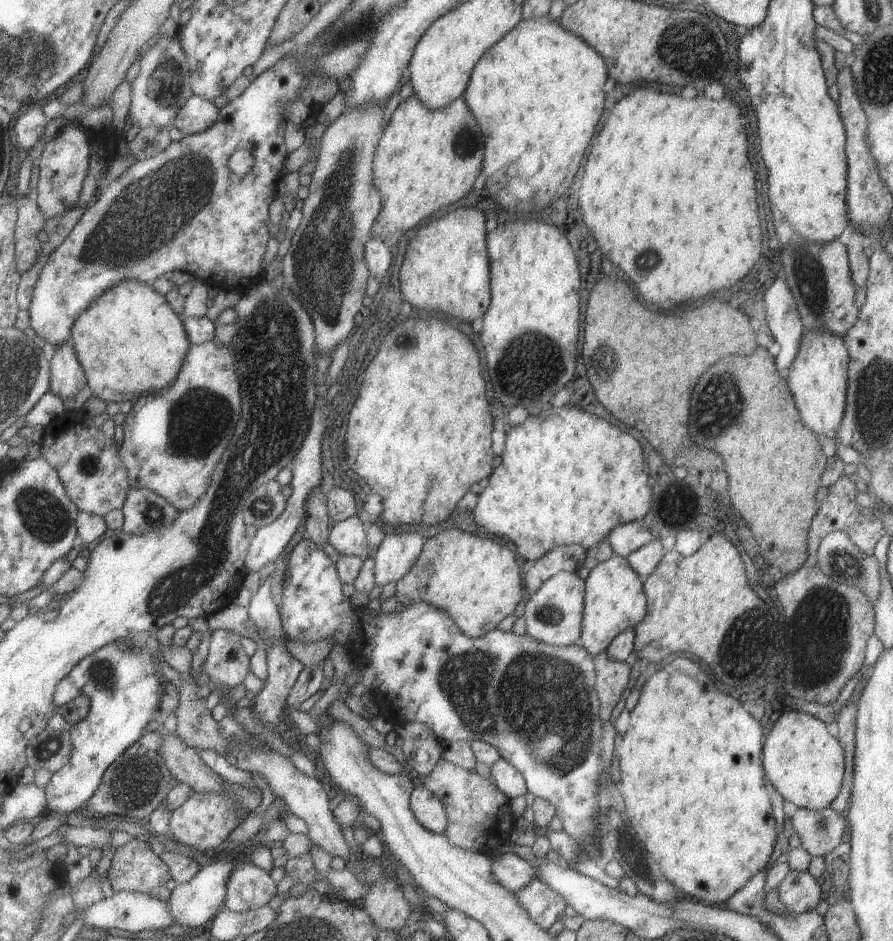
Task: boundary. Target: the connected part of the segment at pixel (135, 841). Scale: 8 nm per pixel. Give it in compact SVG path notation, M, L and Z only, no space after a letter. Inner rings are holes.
M133 837L121 848L115 849L113 866L107 874L116 892L151 893L172 879L169 866L153 852L147 839L142 837Z

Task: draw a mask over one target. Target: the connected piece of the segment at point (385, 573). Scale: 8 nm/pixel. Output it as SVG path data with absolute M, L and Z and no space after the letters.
M387 532L376 550L376 585L402 580L419 560L427 540L417 532Z

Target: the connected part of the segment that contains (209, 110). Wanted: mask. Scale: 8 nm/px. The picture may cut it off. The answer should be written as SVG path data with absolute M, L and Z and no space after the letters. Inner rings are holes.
M195 95L179 110L174 127L184 135L201 133L212 128L219 119L220 110L207 98Z

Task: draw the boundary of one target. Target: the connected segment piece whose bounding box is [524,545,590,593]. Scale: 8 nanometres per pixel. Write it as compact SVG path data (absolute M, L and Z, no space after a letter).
M583 545L554 547L541 560L536 560L527 566L524 579L526 589L529 593L534 593L559 572L579 572L579 568L584 566L589 554L590 552Z

